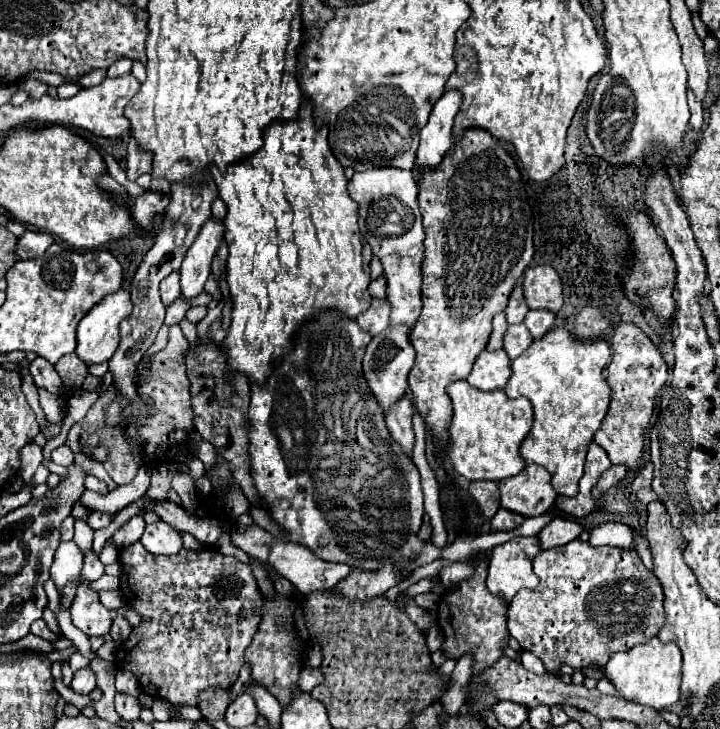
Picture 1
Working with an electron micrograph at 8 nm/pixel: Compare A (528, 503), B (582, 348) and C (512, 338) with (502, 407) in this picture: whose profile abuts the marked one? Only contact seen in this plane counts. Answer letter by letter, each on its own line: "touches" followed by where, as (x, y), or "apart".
A: touches (513, 475)
B: touches (531, 425)
C: apart

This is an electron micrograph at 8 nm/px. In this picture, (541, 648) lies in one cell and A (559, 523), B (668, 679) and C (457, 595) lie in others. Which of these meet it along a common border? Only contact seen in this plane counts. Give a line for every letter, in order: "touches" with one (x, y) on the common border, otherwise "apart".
A: touches (560, 545)
B: touches (627, 649)
C: touches (506, 620)

